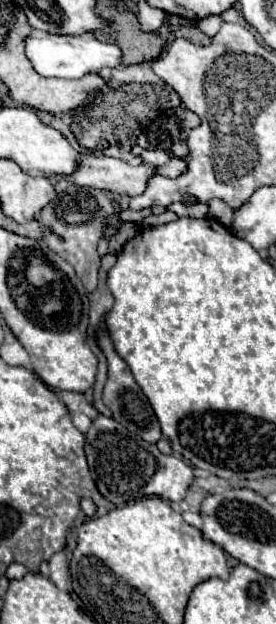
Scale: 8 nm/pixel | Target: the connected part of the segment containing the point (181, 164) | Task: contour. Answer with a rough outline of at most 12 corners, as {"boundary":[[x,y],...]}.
{"boundary":[[186,156],[159,167],[161,175],[176,178],[186,171]]}

